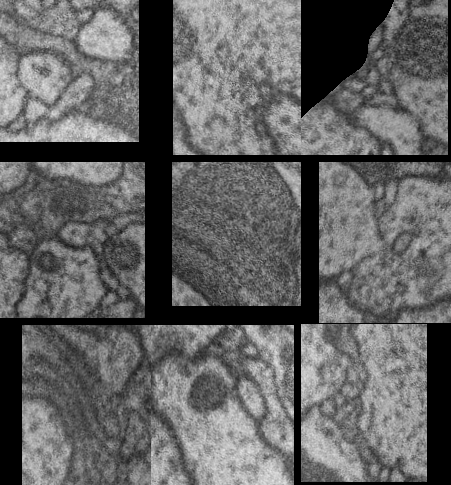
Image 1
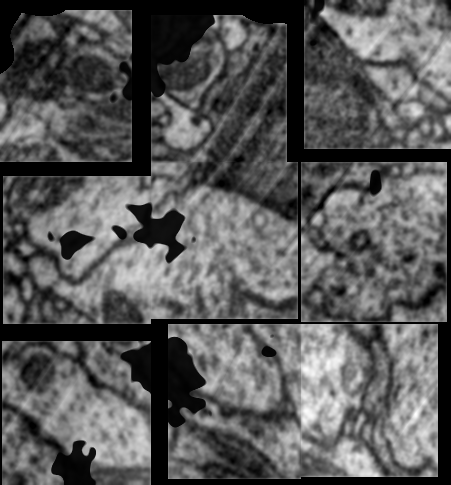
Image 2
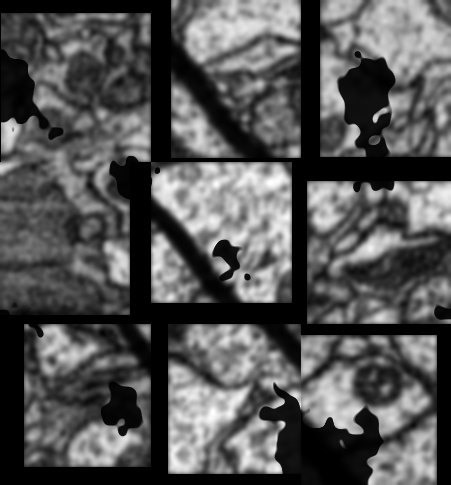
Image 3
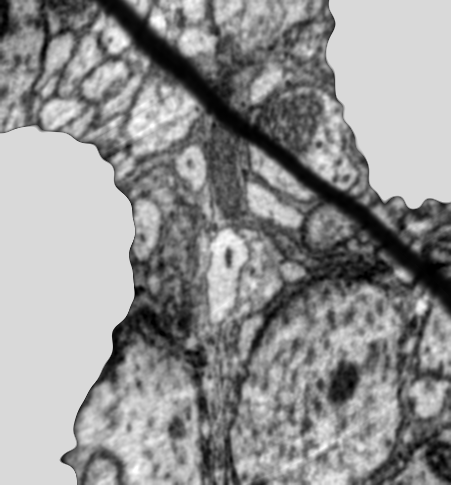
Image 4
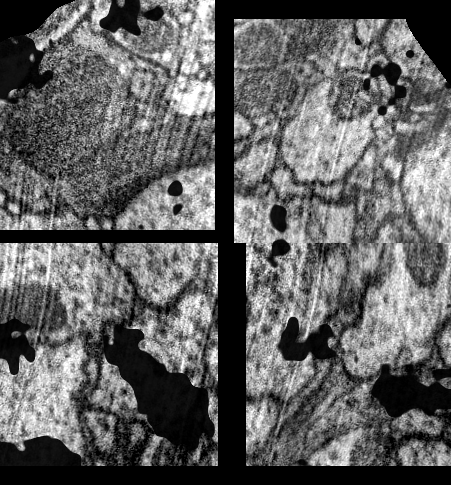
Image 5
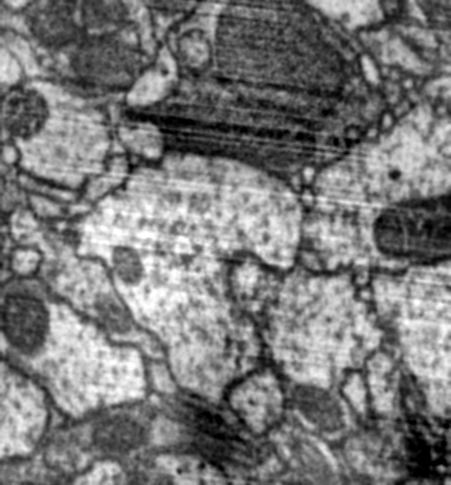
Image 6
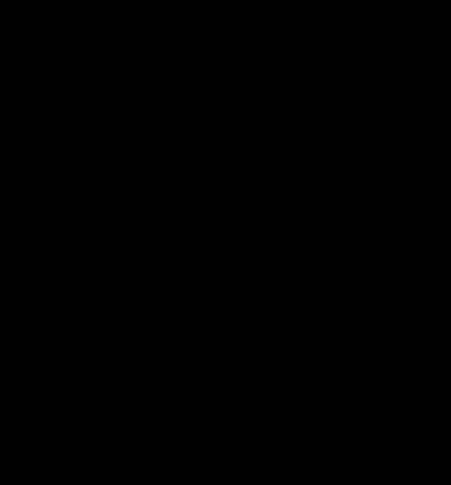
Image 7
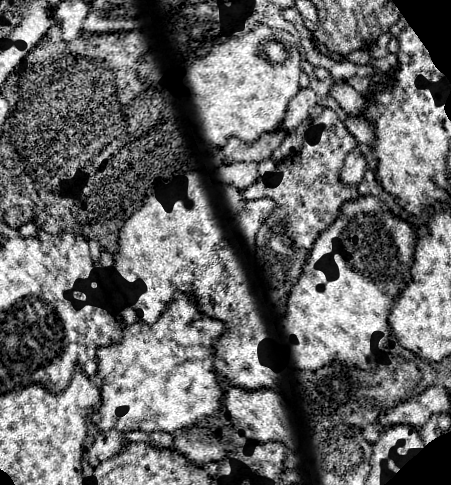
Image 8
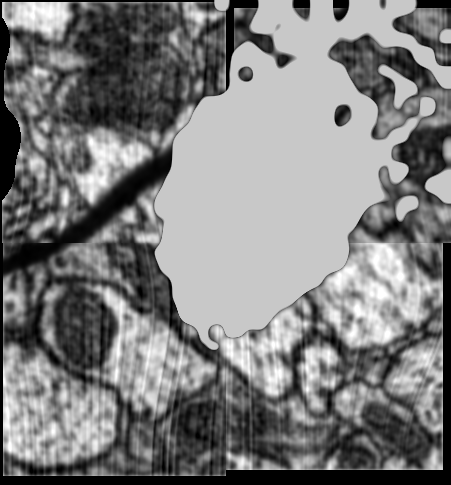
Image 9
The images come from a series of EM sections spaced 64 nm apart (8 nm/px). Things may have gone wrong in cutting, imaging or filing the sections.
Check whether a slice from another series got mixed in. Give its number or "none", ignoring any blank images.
4

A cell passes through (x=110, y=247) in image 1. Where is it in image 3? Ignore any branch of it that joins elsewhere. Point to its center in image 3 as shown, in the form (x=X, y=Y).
(x=105, y=460)

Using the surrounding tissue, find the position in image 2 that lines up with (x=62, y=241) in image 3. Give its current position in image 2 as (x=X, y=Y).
(x=236, y=129)

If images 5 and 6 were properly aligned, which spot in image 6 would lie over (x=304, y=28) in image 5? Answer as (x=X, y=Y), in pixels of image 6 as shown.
(x=47, y=17)

